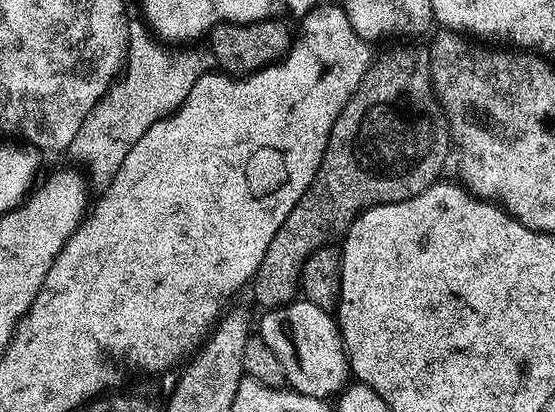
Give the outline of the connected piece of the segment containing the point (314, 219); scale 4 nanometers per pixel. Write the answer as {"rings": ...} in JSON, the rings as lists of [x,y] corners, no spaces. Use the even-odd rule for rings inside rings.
{"rings":[[[427,46],[424,47],[396,47],[393,51],[388,51],[384,56],[377,58],[372,66],[368,68],[368,72],[364,74],[364,80],[358,85],[358,89],[350,97],[350,101],[342,109],[342,113],[338,117],[338,121],[334,121],[332,132],[328,138],[328,144],[324,150],[322,161],[318,165],[318,173],[314,177],[314,181],[306,189],[306,193],[302,193],[302,197],[298,201],[298,205],[294,205],[294,209],[290,209],[290,213],[286,217],[286,221],[282,221],[282,229],[278,229],[278,233],[274,237],[274,241],[270,241],[270,249],[266,249],[266,257],[262,257],[262,265],[258,265],[256,276],[252,278],[250,284],[250,292],[261,303],[261,308],[275,309],[277,307],[285,307],[288,303],[293,302],[297,298],[300,290],[300,274],[304,268],[304,263],[314,254],[319,247],[329,246],[333,241],[339,240],[348,231],[348,226],[356,220],[363,211],[376,207],[380,203],[401,203],[410,197],[414,197],[418,193],[422,193],[429,187],[431,183],[437,182],[441,178],[440,170],[444,167],[444,162],[448,159],[448,150],[453,150],[452,133],[448,130],[448,119],[444,115],[444,108],[436,101],[435,94],[432,89],[432,52]]]}

